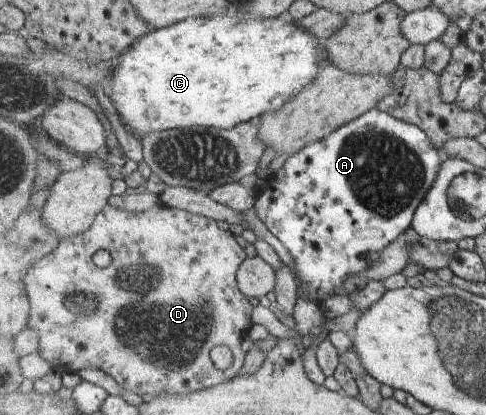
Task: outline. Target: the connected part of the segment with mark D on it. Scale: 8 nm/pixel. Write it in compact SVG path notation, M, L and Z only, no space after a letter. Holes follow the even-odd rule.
M161 203L145 212L131 212L118 207L106 206L102 213L99 213L94 220L92 227L80 235L61 237L58 247L54 251L34 264L26 277L26 287L31 301L30 325L42 333L42 355L44 359L60 361L60 363L74 363L69 365L71 371L79 371L84 367L93 366L108 373L120 385L128 391L138 395L171 394L188 396L191 393L214 387L232 380L240 375L246 359L244 351L244 335L252 327L253 307L250 298L242 293L239 286L237 273L240 266L248 259L246 249L238 243L238 239L229 230L224 230L218 221L207 218L203 215L187 212L185 209L176 209ZM107 250L112 262L107 267L98 267L94 261L94 255L98 251ZM216 345L227 346L233 354L233 362L226 370L216 369L216 361L212 361L212 349Z

